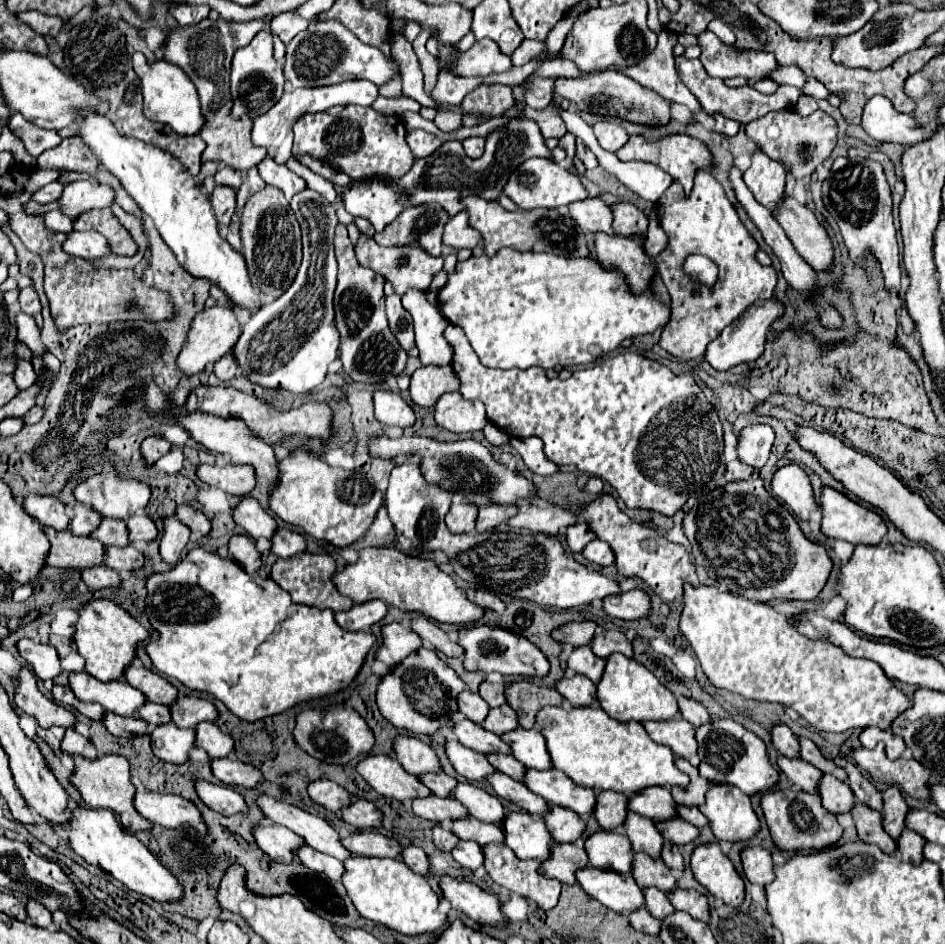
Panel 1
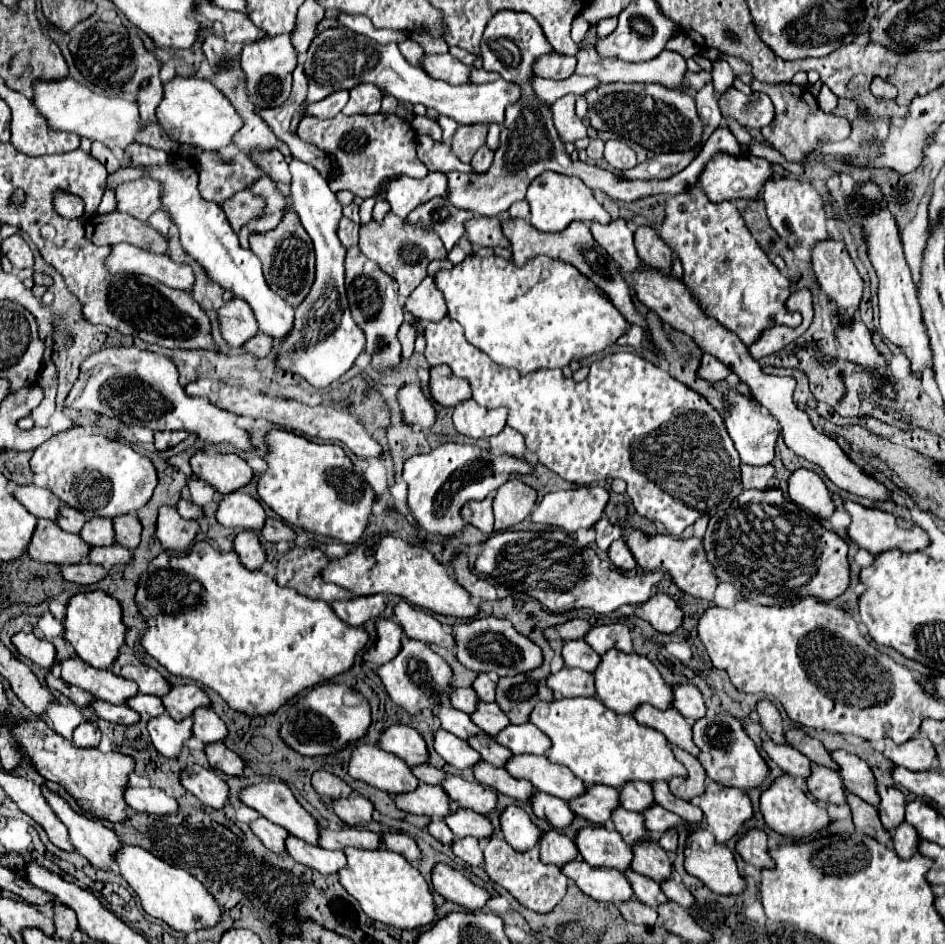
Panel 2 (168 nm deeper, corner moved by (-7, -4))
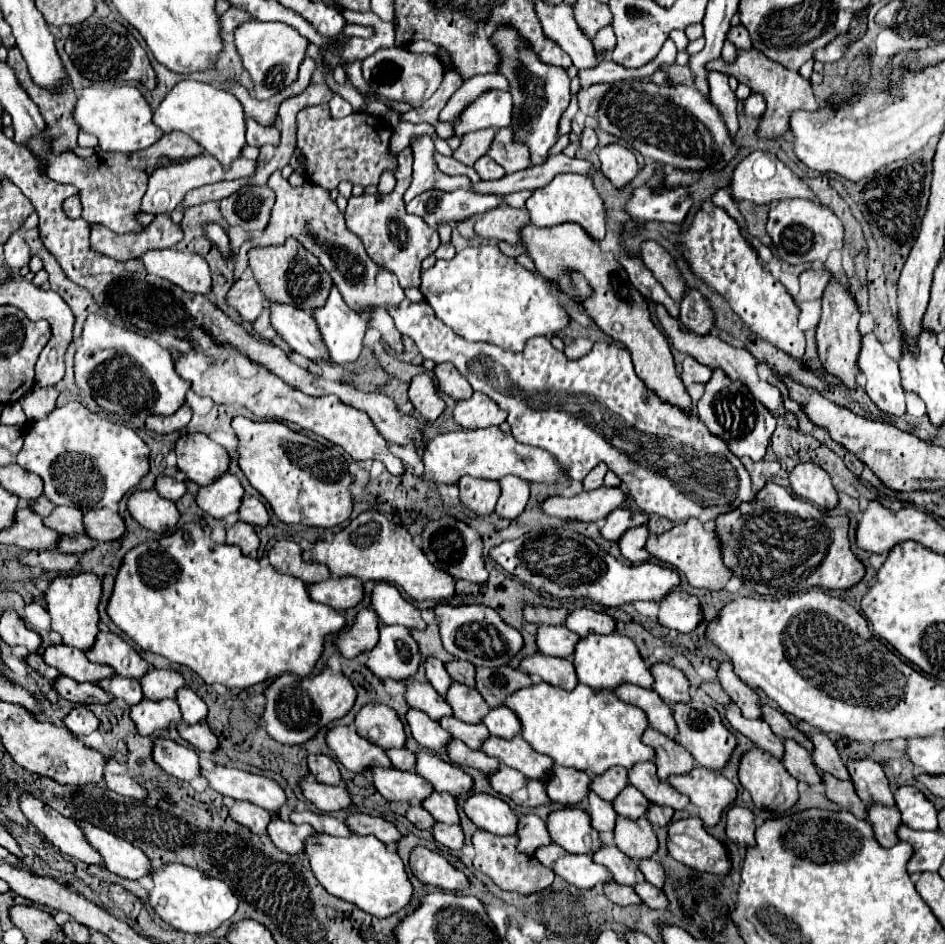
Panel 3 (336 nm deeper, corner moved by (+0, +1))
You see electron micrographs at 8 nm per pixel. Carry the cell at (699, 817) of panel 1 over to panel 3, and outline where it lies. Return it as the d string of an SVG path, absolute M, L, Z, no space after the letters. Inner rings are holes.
M646 761L646 763L638 763L630 769L628 773L630 777L630 783L640 789L648 801L656 803L656 805L668 805L672 807L674 811L682 811L686 809L686 805L690 803L688 797L680 795L672 785L668 783L662 783L658 777L656 777L656 765L652 761Z

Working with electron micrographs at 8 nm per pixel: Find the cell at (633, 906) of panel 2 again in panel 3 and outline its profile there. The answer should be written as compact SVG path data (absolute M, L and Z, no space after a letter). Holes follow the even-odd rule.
M610 881L604 885L604 893L606 897L616 903L616 905L636 905L636 903L642 903L640 897L636 897L636 891L632 887L624 887L624 885L618 885L616 881Z

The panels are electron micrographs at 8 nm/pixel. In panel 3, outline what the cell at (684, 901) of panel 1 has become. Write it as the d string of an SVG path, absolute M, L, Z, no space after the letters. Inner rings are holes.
M644 859L644 861L640 861L640 871L644 873L644 877L646 877L648 883L652 883L658 889L664 887L666 873L664 873L664 867L656 859Z

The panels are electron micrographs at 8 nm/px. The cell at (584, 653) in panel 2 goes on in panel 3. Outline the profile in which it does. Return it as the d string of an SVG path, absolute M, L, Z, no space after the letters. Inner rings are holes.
M556 625L540 627L536 635L540 653L552 655L552 657L564 657L564 659L572 657L572 653L576 651L576 641L580 641L580 635L560 625L558 627Z

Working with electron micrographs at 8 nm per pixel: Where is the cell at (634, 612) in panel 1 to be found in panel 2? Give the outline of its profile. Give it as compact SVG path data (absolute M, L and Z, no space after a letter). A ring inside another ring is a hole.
M657 592L651 602L645 602L643 606L637 606L637 616L647 620L657 632L671 634L675 632L683 622L683 610L681 606L667 594Z

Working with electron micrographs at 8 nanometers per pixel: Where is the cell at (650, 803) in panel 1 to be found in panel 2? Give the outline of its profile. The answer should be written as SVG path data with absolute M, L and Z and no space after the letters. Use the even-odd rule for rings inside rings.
M627 782L619 790L619 806L633 812L643 812L653 804L651 786L647 782Z

